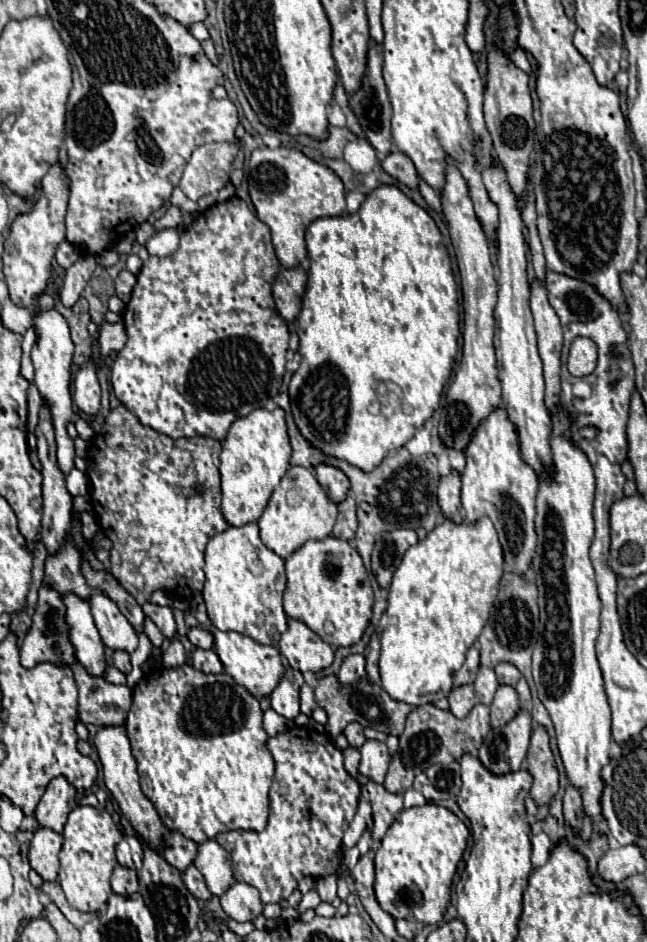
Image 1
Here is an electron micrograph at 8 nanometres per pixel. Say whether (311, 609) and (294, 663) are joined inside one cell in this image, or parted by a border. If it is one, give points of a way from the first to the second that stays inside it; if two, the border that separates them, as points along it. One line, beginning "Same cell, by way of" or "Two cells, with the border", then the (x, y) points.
Two cells, with the border (288, 618), (297, 619), (297, 621), (305, 623), (311, 631), (317, 633), (334, 650)

